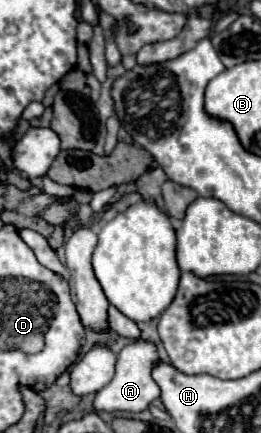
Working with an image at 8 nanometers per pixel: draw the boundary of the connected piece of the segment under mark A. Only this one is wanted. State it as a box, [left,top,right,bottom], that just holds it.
[92,340,160,412]

